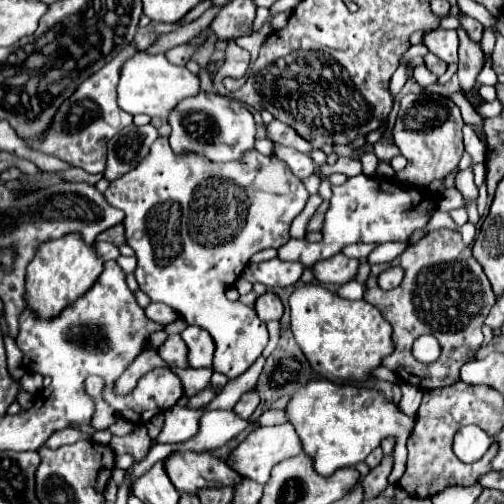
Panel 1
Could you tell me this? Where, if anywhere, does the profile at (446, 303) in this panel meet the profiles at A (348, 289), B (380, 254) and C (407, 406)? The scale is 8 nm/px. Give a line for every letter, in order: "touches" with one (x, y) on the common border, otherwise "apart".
A: touches (364, 291)
B: touches (392, 258)
C: touches (413, 385)

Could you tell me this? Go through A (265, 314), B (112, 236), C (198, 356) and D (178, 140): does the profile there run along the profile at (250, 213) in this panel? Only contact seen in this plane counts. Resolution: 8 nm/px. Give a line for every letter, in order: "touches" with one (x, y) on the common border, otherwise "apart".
A: touches (258, 316)
B: touches (124, 233)
C: touches (210, 335)
D: touches (205, 157)

